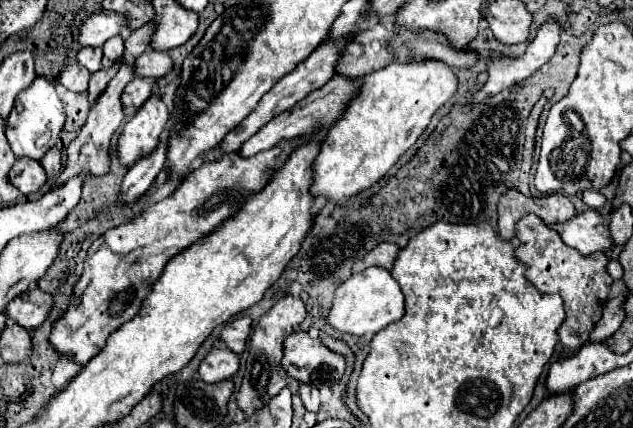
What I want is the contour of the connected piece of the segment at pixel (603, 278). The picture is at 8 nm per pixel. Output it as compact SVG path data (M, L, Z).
M526 215L516 223L516 237L520 239L520 247L516 249L516 257L528 265L526 277L542 291L542 293L558 293L564 299L566 321L560 327L560 341L566 349L578 349L588 343L594 325L602 317L602 309L608 301L610 287L614 279L608 275L606 265L608 257L604 253L580 255L580 251L568 247L560 235L544 225L536 215Z

